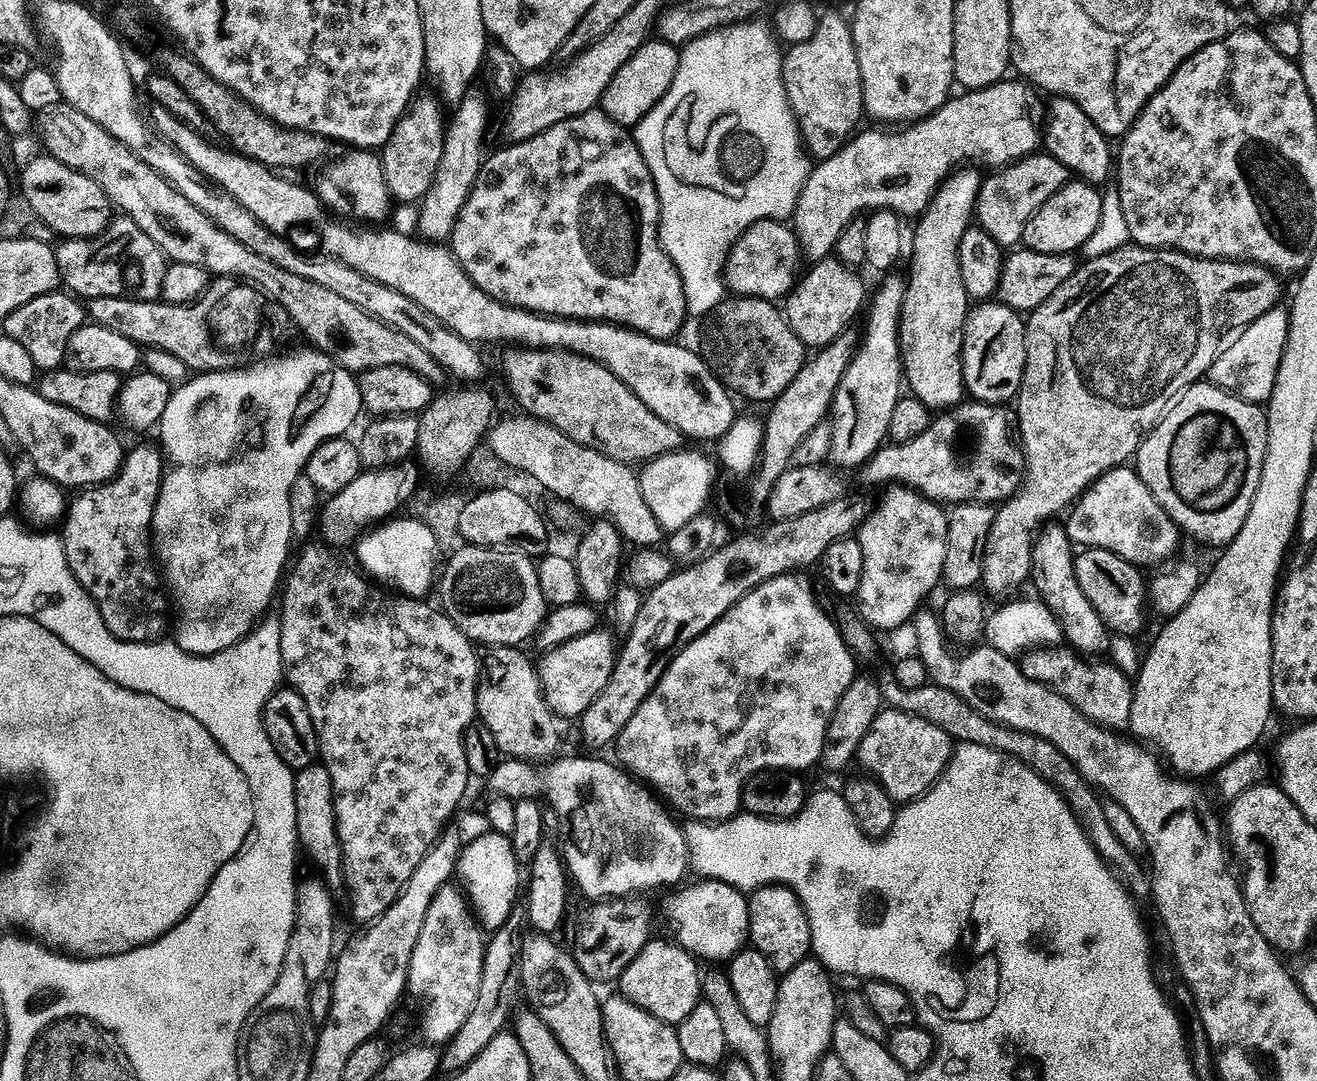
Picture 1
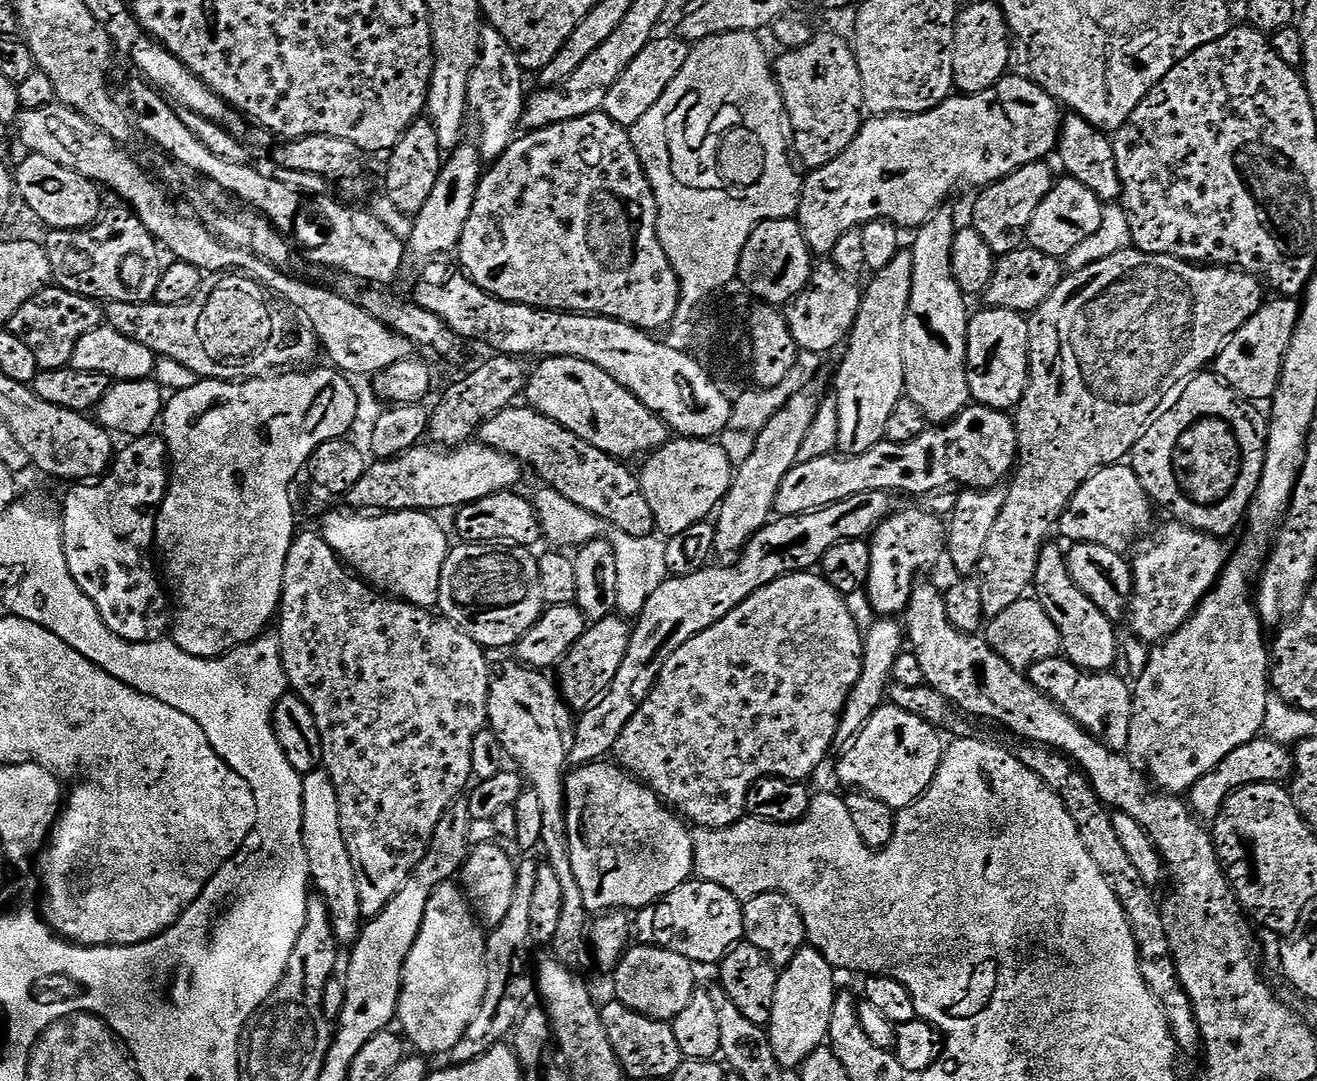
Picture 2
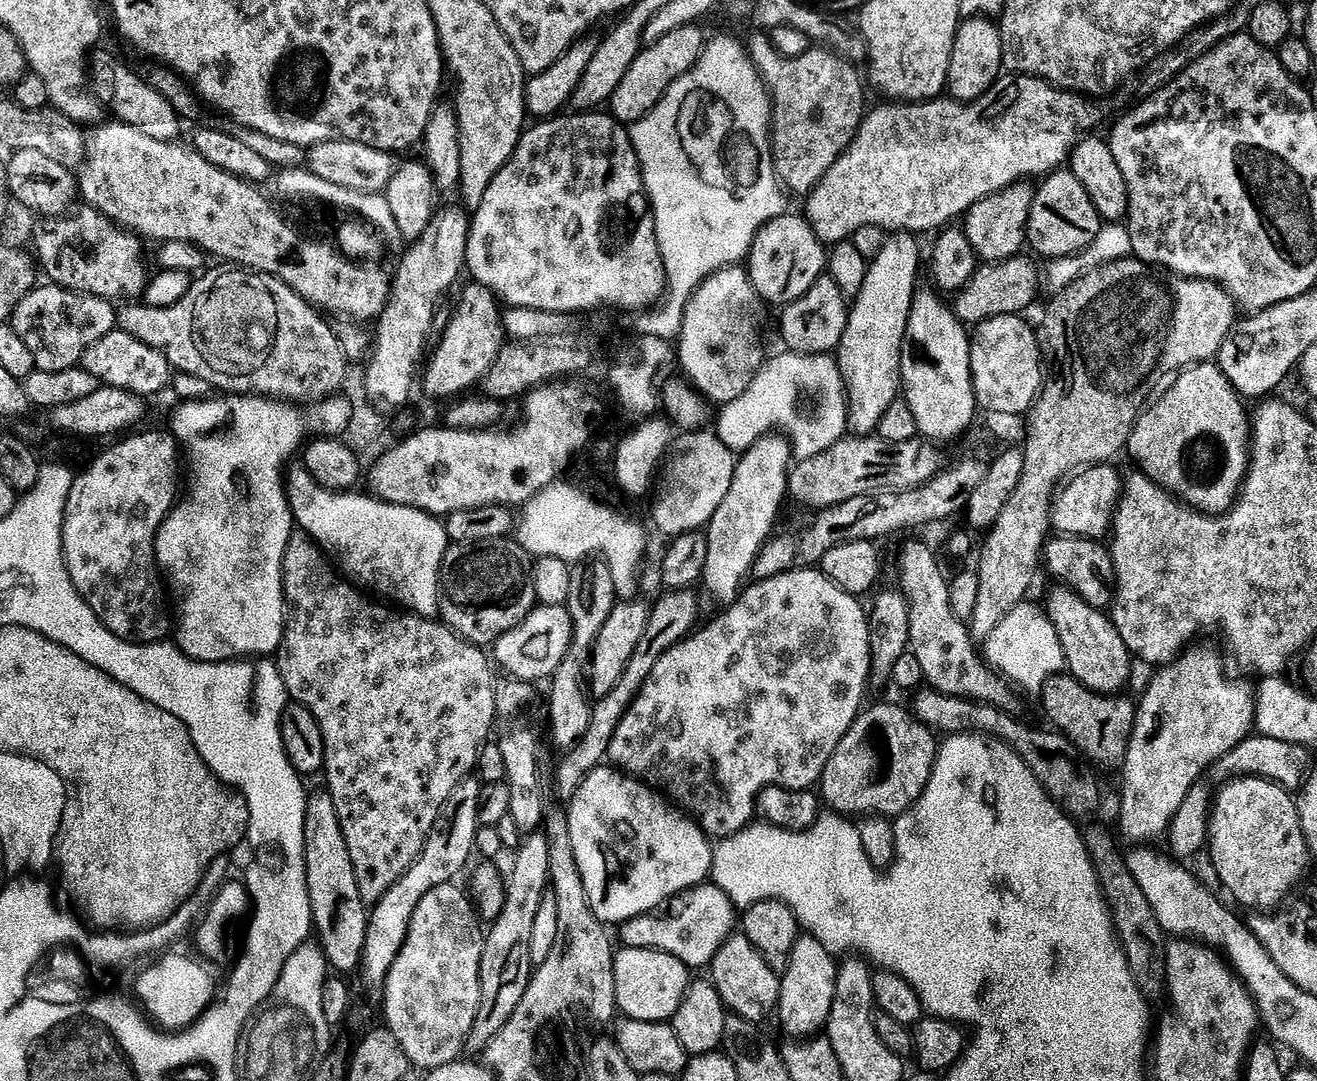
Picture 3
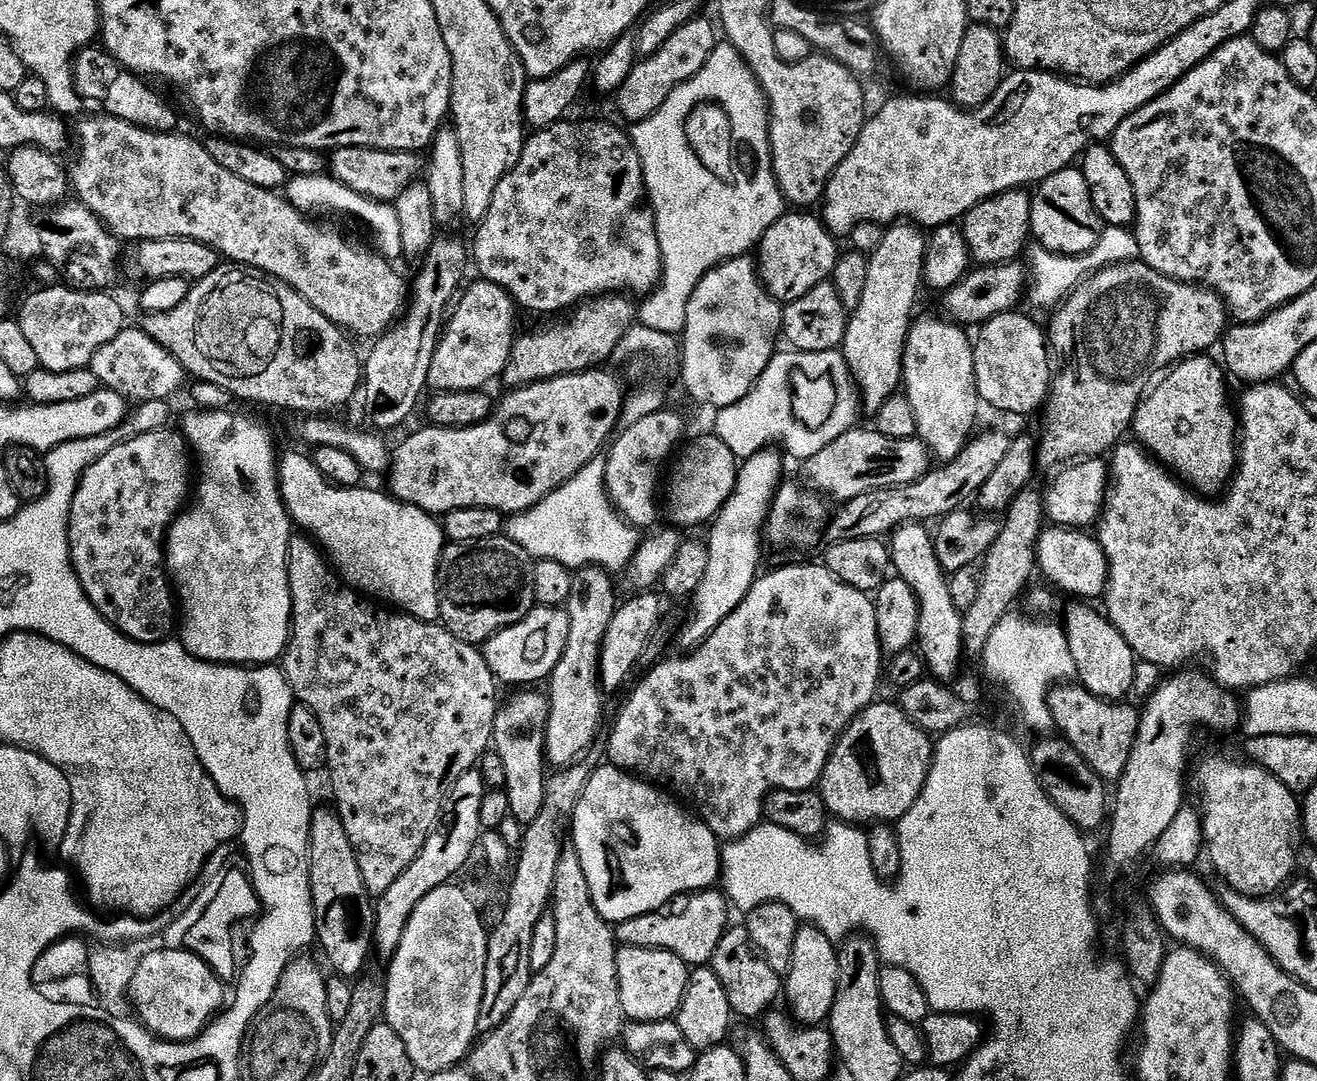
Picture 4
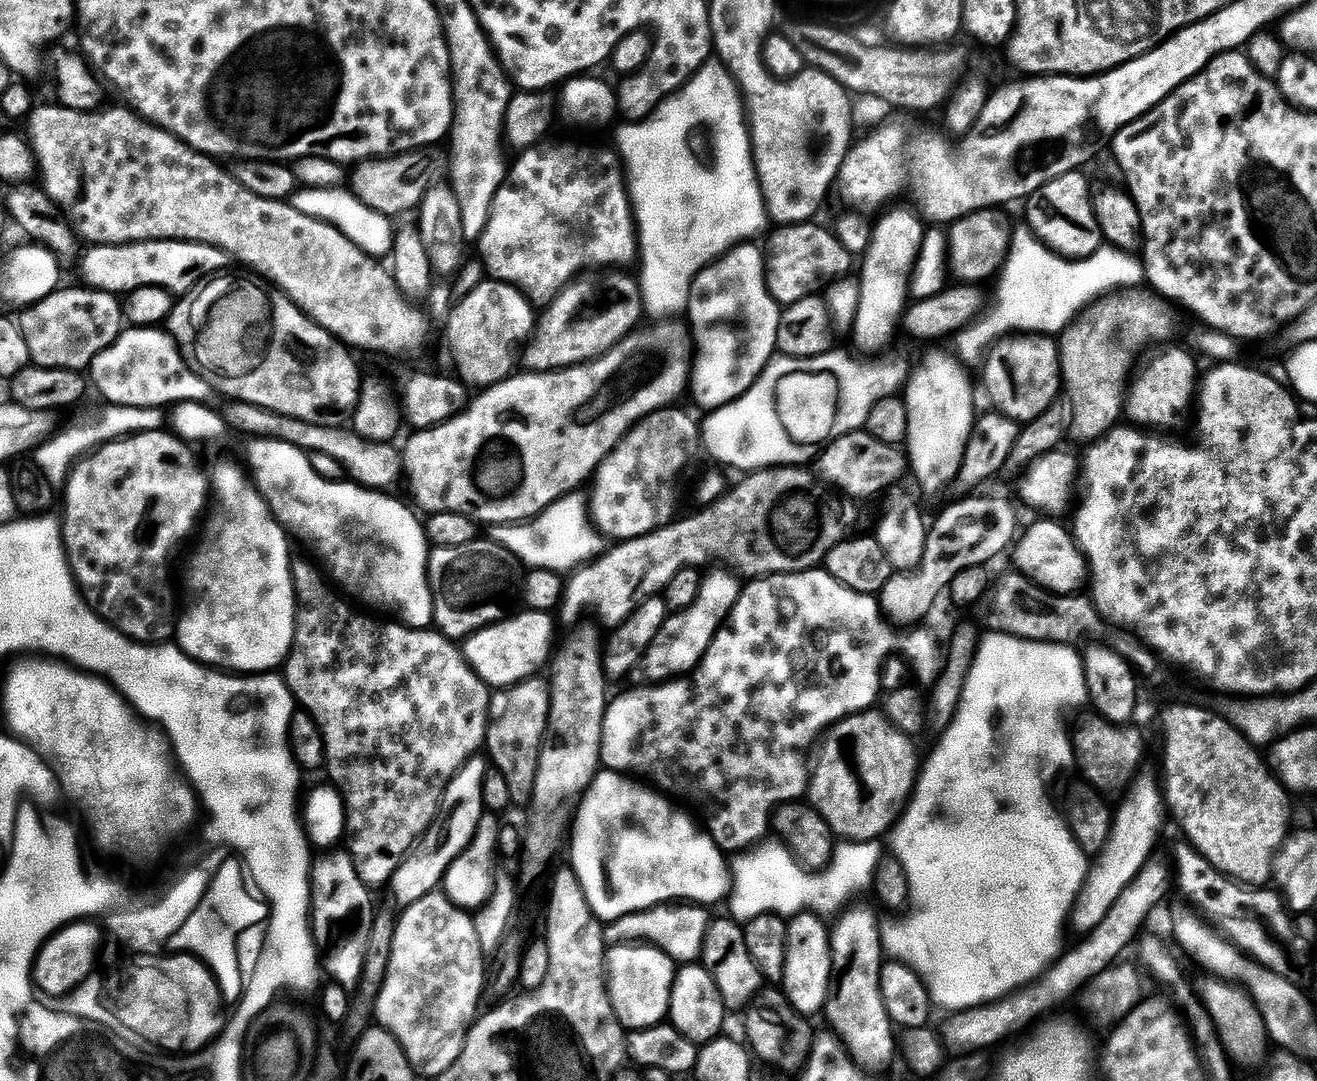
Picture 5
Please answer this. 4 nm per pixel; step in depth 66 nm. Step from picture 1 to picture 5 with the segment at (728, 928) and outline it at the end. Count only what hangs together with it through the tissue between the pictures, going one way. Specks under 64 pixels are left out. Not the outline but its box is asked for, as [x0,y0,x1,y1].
[604,902,710,965]

